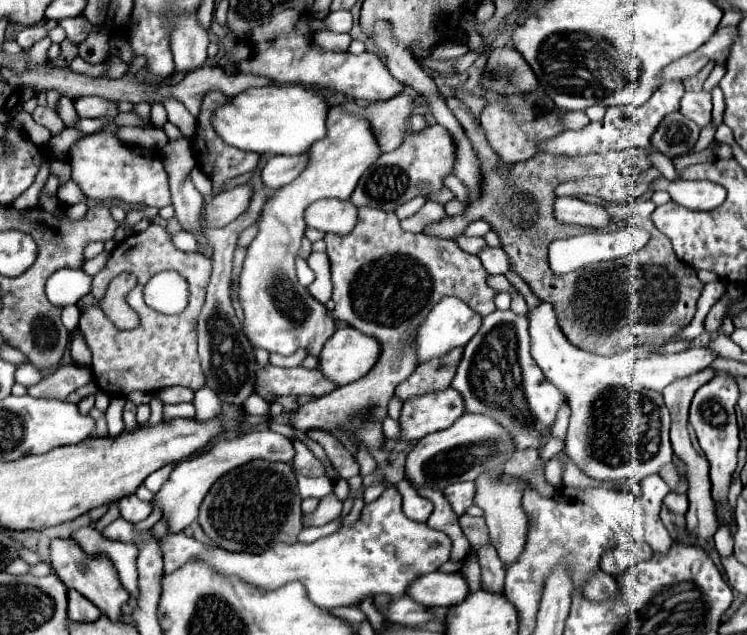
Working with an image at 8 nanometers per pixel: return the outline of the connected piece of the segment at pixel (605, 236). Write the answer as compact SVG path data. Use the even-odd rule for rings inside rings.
M623 227L623 229L611 231L611 233L585 233L585 235L577 235L577 237L569 237L569 239L559 239L549 245L549 265L557 275L565 275L565 273L571 273L577 267L583 267L589 263L627 257L627 255L639 251L647 241L649 241L649 233L645 233L637 227Z

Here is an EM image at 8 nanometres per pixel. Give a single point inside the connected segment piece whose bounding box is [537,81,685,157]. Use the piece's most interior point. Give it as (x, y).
(625, 126)

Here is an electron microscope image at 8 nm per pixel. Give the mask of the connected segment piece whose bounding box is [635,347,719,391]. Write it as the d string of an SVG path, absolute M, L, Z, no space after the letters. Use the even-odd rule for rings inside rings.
M693 347L685 353L639 359L635 365L635 373L641 387L663 391L677 377L685 377L695 371L701 371L709 367L717 357L719 355L709 347Z

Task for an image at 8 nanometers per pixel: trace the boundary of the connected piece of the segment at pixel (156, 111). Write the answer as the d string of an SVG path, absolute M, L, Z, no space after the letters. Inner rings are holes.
M153 103L151 105L151 125L153 127L163 127L167 123L167 113L163 109L161 103Z

